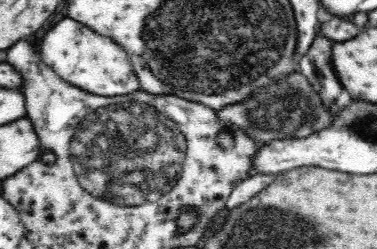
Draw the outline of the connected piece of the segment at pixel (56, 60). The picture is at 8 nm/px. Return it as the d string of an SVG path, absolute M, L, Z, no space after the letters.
M69 17L55 23L43 35L40 52L44 63L63 81L71 83L76 88L84 89L85 92L103 97L115 97L127 95L127 93L133 93L139 89L137 77L131 69L125 49L121 49L109 37L103 37L103 35L91 31L85 25L81 25Z

